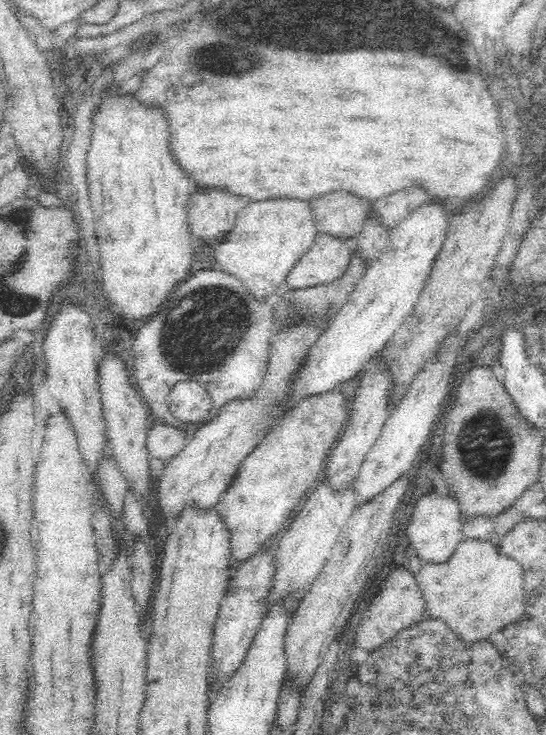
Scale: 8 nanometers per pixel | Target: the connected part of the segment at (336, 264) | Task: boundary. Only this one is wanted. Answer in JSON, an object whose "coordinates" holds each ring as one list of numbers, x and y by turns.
{"coordinates":[[321,233,313,245,290,268,284,291,307,289,340,278,350,260,350,244,332,234]]}

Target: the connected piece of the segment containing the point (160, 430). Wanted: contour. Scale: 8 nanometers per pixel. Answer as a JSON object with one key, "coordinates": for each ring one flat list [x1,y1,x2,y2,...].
{"coordinates":[[154,421,148,429,147,447,151,456,167,460,178,454,188,442,188,432,182,425]]}

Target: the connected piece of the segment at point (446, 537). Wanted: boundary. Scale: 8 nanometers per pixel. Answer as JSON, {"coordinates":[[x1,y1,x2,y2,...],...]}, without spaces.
{"coordinates":[[438,492,428,493,418,502,420,508,414,508,414,514,408,524,408,538,410,546,414,550,414,556,418,556,424,564,441,565,454,556,458,544,462,542,462,520,460,520,458,502,451,496,440,498]]}

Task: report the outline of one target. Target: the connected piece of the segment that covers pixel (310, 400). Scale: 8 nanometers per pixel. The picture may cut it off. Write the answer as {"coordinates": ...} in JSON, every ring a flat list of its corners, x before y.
{"coordinates":[[342,388,302,396,246,455,217,502,218,511,230,529,233,562,250,558,268,538,283,531,288,514,320,478,324,458,328,458,328,450,341,434,347,414]]}

